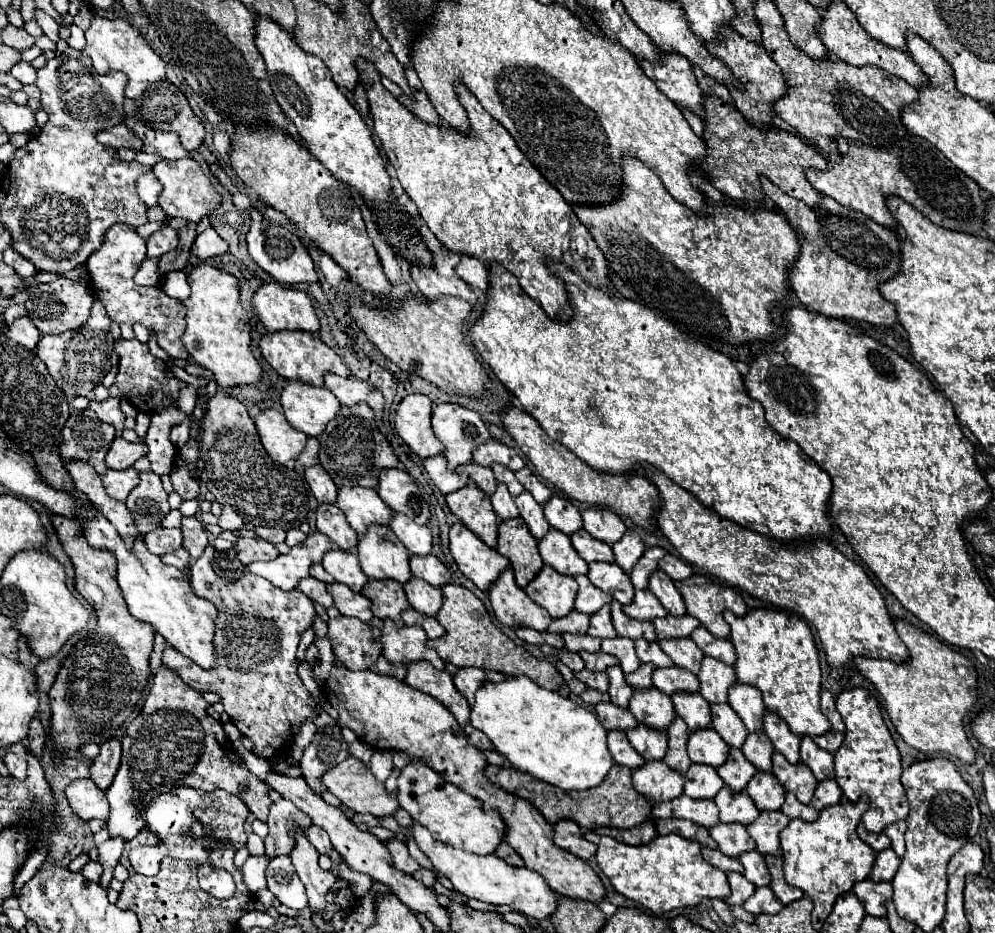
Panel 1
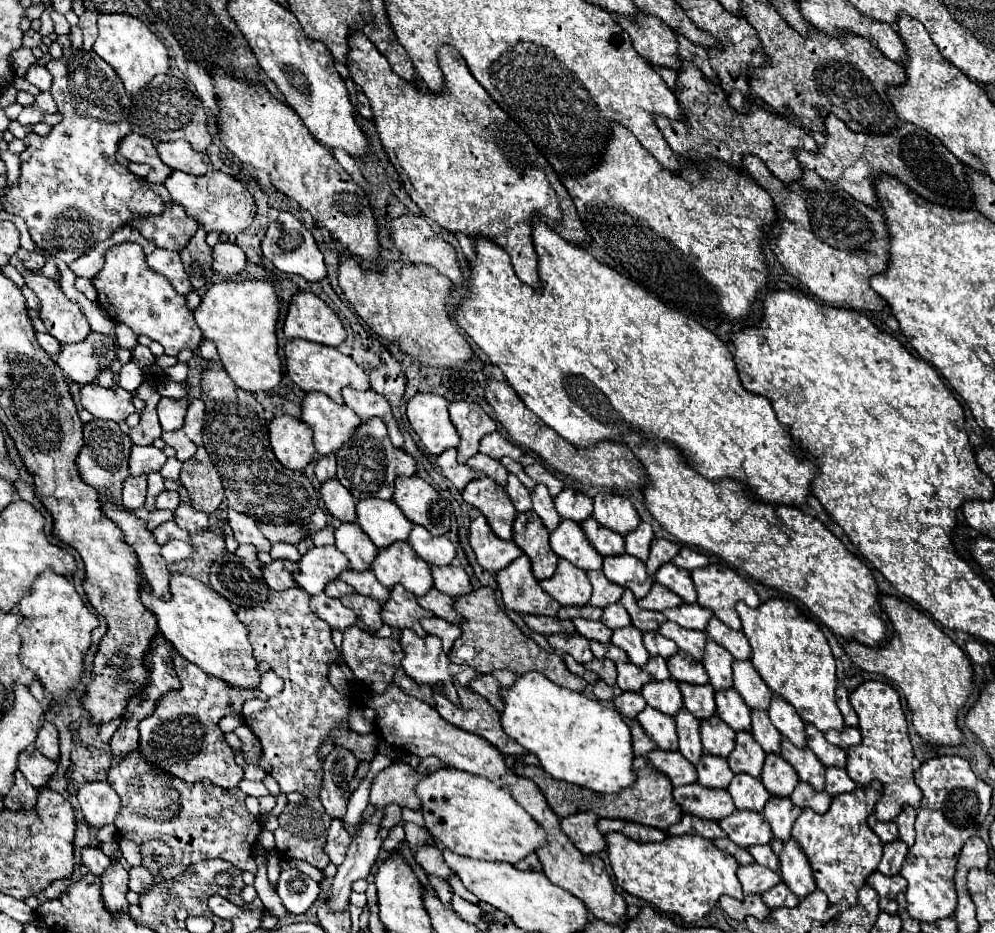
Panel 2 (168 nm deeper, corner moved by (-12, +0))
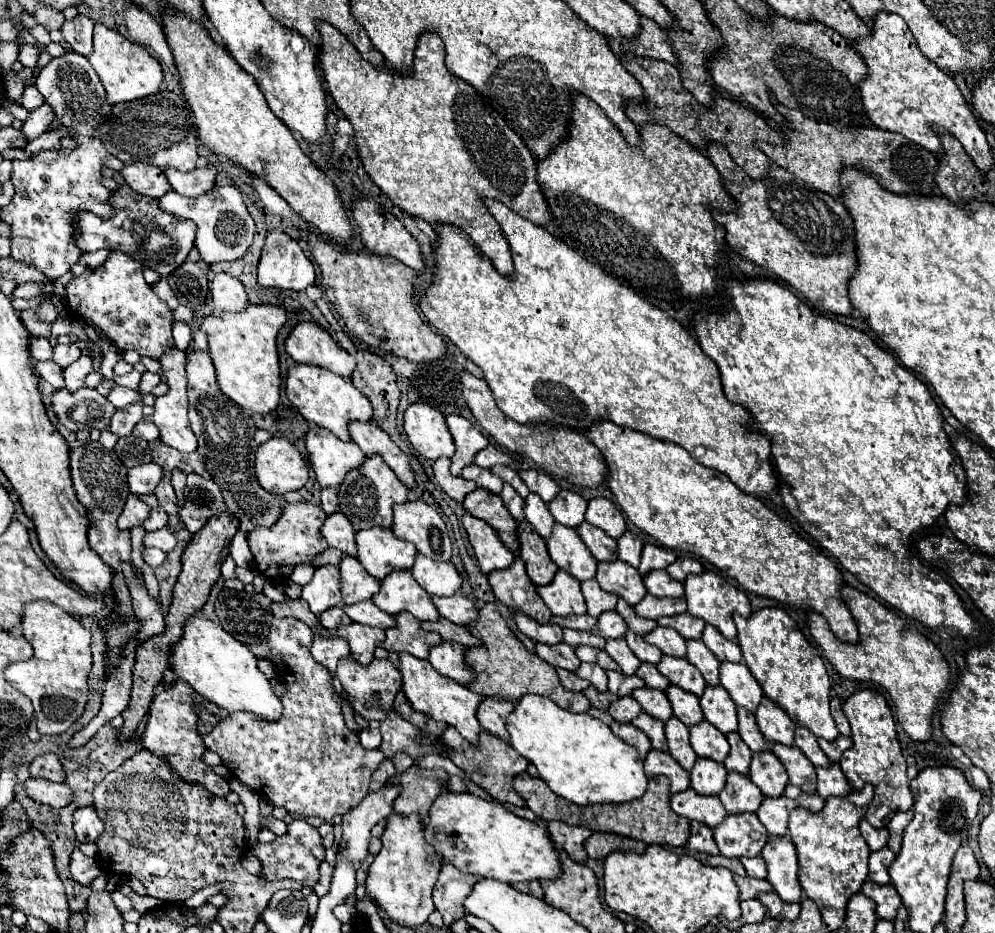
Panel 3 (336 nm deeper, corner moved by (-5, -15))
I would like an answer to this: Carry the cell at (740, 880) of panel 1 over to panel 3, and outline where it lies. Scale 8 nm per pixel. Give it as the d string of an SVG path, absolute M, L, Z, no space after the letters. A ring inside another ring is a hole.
M735 876L735 882L741 892L741 900L751 900L757 898L761 892L771 892L773 886L767 880L757 880L751 876Z

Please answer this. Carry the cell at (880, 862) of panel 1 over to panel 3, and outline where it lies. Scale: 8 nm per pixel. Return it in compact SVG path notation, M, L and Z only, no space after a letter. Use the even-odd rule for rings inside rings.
M885 846L869 856L869 878L877 884L889 884L889 866L895 860L895 854Z

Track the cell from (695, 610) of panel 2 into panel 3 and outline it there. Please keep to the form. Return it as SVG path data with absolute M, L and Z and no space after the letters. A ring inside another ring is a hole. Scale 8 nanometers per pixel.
M683 612L683 614L677 614L677 616L665 616L665 618L659 618L657 622L659 622L659 626L675 628L685 638L701 638L703 628L705 628L705 622L701 618L691 616L689 612Z

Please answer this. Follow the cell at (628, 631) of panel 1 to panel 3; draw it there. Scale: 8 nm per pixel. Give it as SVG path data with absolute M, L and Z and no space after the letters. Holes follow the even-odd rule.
M619 598L619 602L617 602L617 612L623 616L623 620L627 622L627 626L629 626L633 632L641 634L641 636L645 636L647 632L651 632L651 630L657 628L657 622L655 622L655 620L637 616L635 610L633 610L633 606L629 606L623 598Z

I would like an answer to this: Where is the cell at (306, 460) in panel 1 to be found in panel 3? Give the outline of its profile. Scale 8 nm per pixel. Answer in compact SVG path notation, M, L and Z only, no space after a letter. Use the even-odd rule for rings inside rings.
M325 488L321 492L321 506L325 510L327 516L331 516L333 512L337 512L337 492L333 488Z

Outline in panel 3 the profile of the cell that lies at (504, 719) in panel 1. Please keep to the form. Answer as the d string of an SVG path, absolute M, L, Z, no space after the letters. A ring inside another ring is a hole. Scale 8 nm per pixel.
M527 694L523 696L511 716L507 716L507 732L511 736L509 744L525 756L535 768L539 770L539 776L547 782L547 786L561 798L567 798L575 804L603 804L603 802L631 802L645 794L647 788L647 776L643 772L643 760L637 754L637 748L617 738L611 728L589 716L589 714L573 714L569 710L561 710L557 704L547 700L545 696Z

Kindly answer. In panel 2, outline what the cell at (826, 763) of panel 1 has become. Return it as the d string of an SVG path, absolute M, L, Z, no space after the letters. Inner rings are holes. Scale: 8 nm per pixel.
M806 725L806 739L808 739L808 747L814 751L814 755L820 759L824 767L840 767L840 769L846 767L846 753L840 747L830 745L824 739L822 731L818 731L812 725Z

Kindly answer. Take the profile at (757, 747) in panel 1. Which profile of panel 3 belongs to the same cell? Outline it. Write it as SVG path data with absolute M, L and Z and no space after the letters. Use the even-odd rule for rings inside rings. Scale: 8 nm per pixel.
M737 708L737 714L739 714L739 734L743 738L743 742L753 750L753 752L761 752L761 750L769 750L769 744L765 742L757 722L755 722L755 716L751 712L747 712L745 708Z

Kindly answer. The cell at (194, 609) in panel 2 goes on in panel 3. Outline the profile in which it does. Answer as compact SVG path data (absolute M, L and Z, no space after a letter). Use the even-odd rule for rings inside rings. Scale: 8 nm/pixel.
M201 616L187 620L185 634L177 644L173 644L173 652L171 670L205 700L227 712L251 712L255 718L267 722L277 722L281 718L281 700L275 696L265 674L257 668L257 658L253 652L231 638L215 622Z

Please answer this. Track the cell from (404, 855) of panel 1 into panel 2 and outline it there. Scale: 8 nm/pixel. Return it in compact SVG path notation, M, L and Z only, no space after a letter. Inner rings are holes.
M422 845L414 851L414 859L416 863L426 871L426 873L432 873L432 875L438 875L442 879L448 879L450 869L446 869L446 863L442 861L442 851L434 845Z

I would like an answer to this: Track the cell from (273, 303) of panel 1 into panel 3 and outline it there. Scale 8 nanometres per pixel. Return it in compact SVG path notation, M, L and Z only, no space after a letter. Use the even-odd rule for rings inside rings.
M313 322L297 324L285 342L285 350L299 364L327 368L343 378L349 378L357 366L355 358Z

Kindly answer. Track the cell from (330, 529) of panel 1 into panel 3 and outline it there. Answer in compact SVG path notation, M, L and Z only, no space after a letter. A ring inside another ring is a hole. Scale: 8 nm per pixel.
M343 556L341 564L341 594L343 604L357 604L363 600L371 600L379 592L379 580L371 580L363 566L353 556Z

